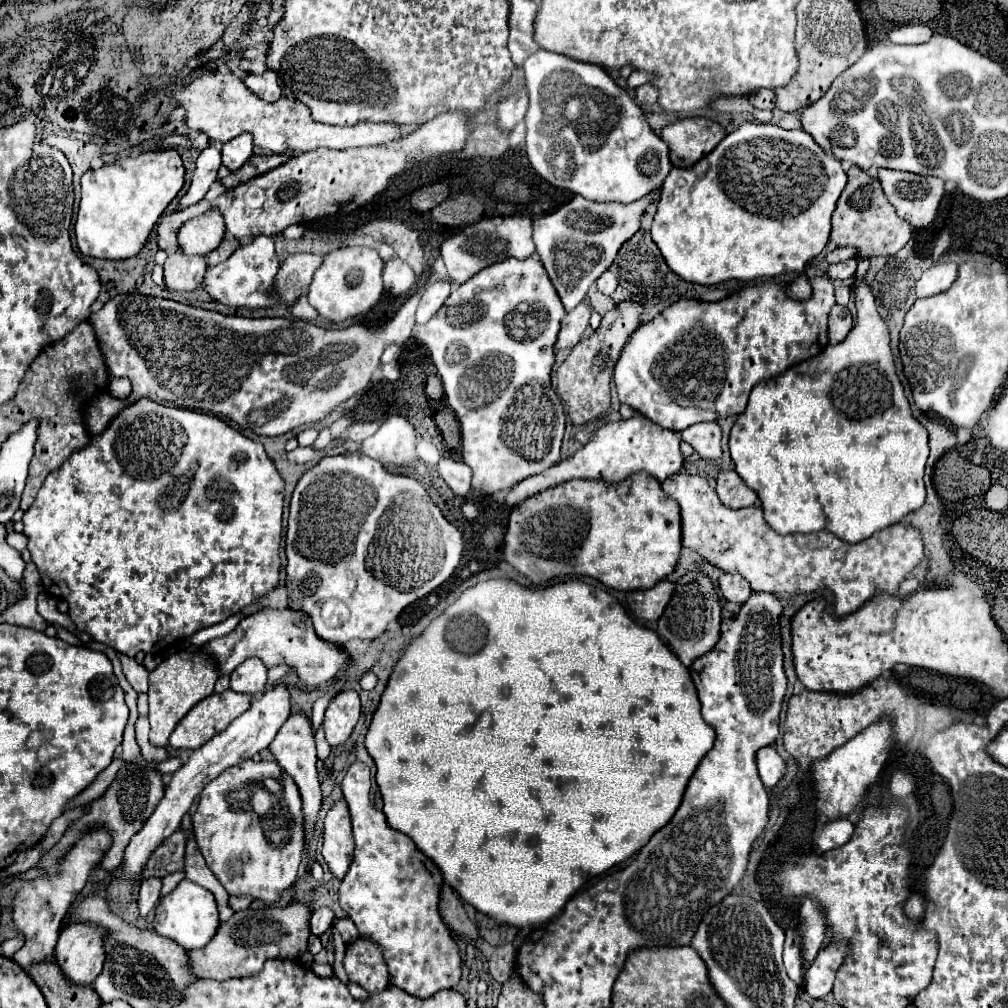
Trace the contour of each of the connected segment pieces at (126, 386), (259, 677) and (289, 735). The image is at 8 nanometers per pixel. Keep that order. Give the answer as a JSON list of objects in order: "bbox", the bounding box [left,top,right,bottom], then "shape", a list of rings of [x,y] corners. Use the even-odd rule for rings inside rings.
[{"bbox":[108,378,132,399],"shape":[[[110,378],[108,390],[113,397],[118,399],[126,399],[132,392],[130,380],[127,378]]]},{"bbox":[230,658,268,696],"shape":[[[256,658],[246,660],[230,674],[230,690],[258,696],[266,690],[266,672],[268,670],[260,660]]]},{"bbox":[270,712,322,854],"shape":[[[304,712],[292,714],[282,728],[278,730],[272,744],[270,744],[272,754],[276,756],[276,762],[294,778],[294,782],[300,788],[300,796],[302,796],[302,812],[304,812],[304,832],[306,832],[306,852],[310,854],[310,838],[314,836],[314,826],[318,820],[318,812],[322,808],[322,786],[318,780],[318,770],[316,770],[316,746],[314,746],[314,732],[310,726],[310,718]]]}]

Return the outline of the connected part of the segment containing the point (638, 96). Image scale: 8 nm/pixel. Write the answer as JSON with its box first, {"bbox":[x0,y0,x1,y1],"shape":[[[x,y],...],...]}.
{"bbox":[634,84,658,106],"shape":[[[642,84],[640,88],[636,88],[634,100],[640,106],[648,106],[648,104],[654,104],[658,100],[658,92],[656,92],[656,88],[652,84]]]}

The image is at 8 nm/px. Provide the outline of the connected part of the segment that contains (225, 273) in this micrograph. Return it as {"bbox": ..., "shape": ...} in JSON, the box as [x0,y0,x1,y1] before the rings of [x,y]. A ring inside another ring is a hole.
{"bbox":[206,236,280,308],"shape":[[[258,236],[250,244],[240,246],[228,260],[208,268],[206,272],[206,290],[210,296],[226,306],[246,306],[246,308],[268,308],[274,306],[276,300],[270,294],[270,288],[274,284],[274,276],[278,272],[280,264],[274,252],[274,238],[270,236]]]}

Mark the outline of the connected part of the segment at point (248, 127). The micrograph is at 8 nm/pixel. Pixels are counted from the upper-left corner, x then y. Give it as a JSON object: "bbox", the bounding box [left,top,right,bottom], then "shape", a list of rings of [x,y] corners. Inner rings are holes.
{"bbox":[174,72,400,154],"shape":[[[208,72],[198,76],[192,84],[178,90],[174,100],[186,108],[186,122],[194,130],[204,130],[212,142],[228,142],[244,132],[254,136],[254,146],[266,154],[284,154],[284,152],[310,152],[316,148],[334,148],[344,150],[352,146],[372,146],[386,144],[400,136],[396,124],[356,124],[356,126],[330,126],[318,120],[312,120],[308,108],[296,100],[282,96],[280,100],[268,104],[260,100],[254,92],[244,88],[244,82],[232,72]]]}

